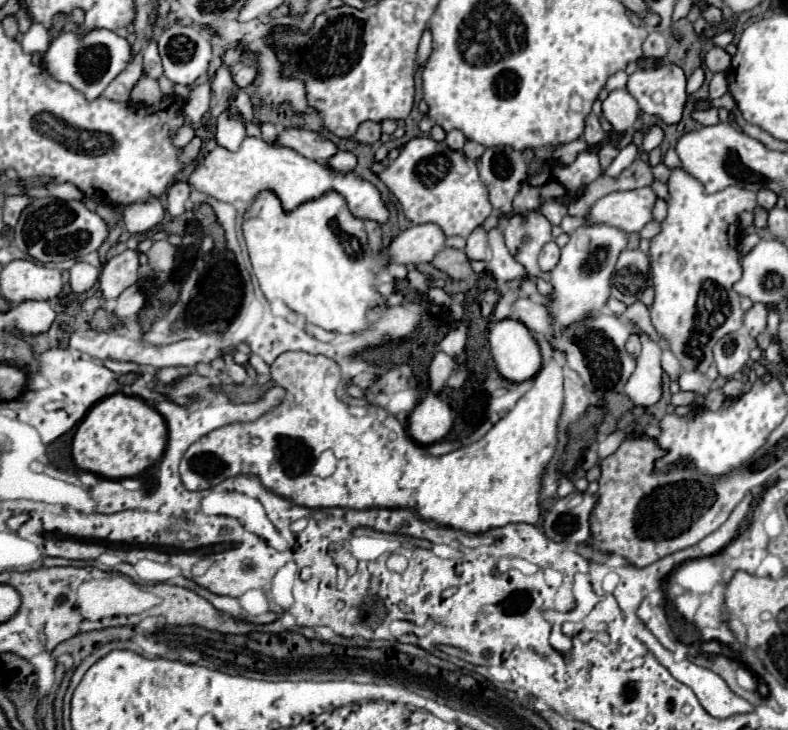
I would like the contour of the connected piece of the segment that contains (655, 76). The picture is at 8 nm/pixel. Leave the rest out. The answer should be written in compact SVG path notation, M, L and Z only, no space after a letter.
M660 65L656 69L638 69L628 77L626 91L638 101L644 113L660 117L664 123L678 123L686 103L686 77L676 65Z

